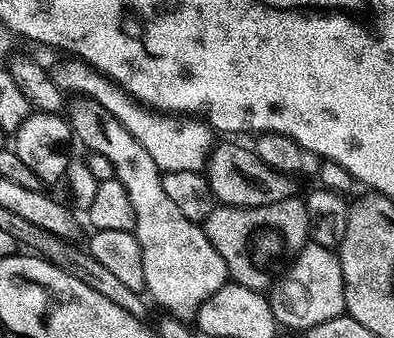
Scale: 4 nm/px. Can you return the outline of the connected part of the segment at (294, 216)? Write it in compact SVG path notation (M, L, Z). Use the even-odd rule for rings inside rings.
M300 197L262 206L217 204L205 217L203 229L215 252L223 256L223 264L227 264L230 279L262 292L272 287L278 275L310 241L307 208Z

